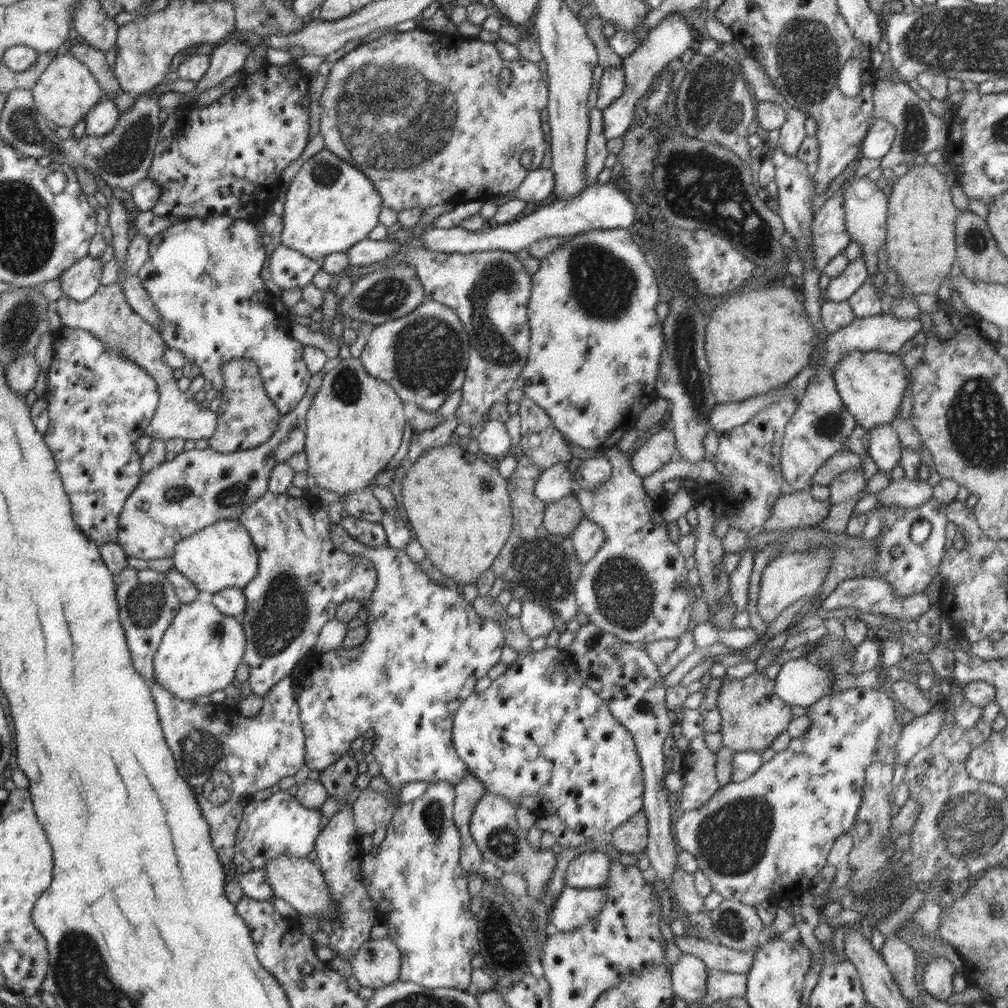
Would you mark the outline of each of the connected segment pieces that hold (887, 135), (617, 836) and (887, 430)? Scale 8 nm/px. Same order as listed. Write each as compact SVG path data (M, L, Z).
M884 119L872 123L870 130L862 142L864 159L882 159L894 148L896 128Z
M642 808L631 816L624 824L613 830L612 844L618 851L630 854L641 854L648 843L648 817Z
M891 424L878 425L868 431L868 456L872 457L879 469L890 475L892 469L899 465L901 440Z

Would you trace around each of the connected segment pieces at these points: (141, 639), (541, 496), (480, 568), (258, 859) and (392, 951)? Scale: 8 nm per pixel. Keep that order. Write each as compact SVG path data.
M127 567L113 578L119 618L126 634L133 667L143 677L155 678L154 655L174 616L182 608L182 602L178 599L168 577L162 572Z
M556 463L541 472L536 481L535 493L538 500L541 500L546 506L571 494L570 484L568 466Z
M448 443L440 448L431 448L428 452L425 452L416 462L413 462L406 468L406 476L402 480L402 506L406 508L406 512L408 514L407 525L410 529L414 530L414 534L416 536L416 540L420 542L426 552L426 556L430 561L432 561L432 565L438 568L438 570L445 576L447 582L449 582L452 586L454 585L475 585L478 578L486 572L486 570L491 569L491 565L494 560L500 554L504 543L508 540L512 530L512 511L511 511L511 500L507 491L507 479L504 479L498 473L498 469L496 466L490 466L488 463L482 459L478 459L476 454L470 453L466 451L466 447L463 443Z
M277 791L262 801L250 801L243 810L241 823L237 828L236 845L233 856L233 872L250 872L265 868L268 860L276 856L307 857L313 850L322 828L322 817L317 808L302 806L288 791Z
M388 938L368 939L350 961L353 973L361 984L382 988L399 978L400 949Z

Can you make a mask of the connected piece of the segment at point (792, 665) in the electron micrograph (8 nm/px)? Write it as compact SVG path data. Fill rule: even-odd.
M803 657L787 660L777 674L774 692L788 706L808 709L812 704L832 695L834 673Z

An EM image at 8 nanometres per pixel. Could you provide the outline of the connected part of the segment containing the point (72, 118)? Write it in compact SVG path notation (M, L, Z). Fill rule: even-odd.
M65 50L54 53L54 58L31 90L36 111L47 121L56 123L58 127L68 127L69 129L75 127L80 120L85 119L100 97L104 96L89 68Z

